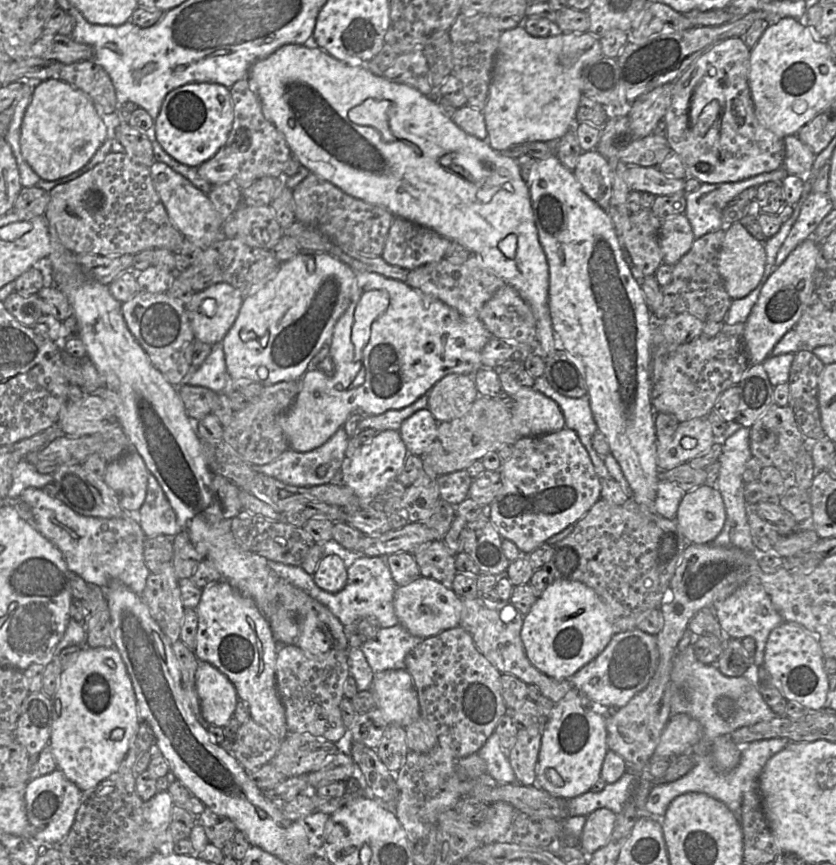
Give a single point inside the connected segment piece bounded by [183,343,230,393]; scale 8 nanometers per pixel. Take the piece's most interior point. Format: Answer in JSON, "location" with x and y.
{"location":[212,374]}

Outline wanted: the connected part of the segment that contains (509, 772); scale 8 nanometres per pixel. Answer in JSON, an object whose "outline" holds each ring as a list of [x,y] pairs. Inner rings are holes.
{"outline":[[[495,731],[477,753],[486,764],[486,773],[498,783],[516,783],[514,770],[509,761],[509,751],[504,752]]]}

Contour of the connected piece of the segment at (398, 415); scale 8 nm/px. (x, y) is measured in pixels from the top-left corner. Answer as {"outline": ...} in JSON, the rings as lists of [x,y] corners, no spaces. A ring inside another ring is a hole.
{"outline":[[[428,394],[422,395],[414,403],[402,409],[391,409],[379,415],[369,415],[358,425],[358,432],[373,428],[377,432],[384,430],[399,430],[402,422],[416,411],[428,407]]]}

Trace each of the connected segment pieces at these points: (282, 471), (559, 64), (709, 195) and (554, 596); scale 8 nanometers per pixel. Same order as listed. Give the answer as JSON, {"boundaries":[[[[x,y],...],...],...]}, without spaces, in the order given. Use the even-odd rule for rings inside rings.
{"boundaries":[[[[340,427],[327,442],[311,451],[298,452],[289,448],[271,463],[251,465],[251,468],[297,487],[311,487],[330,483],[341,470],[349,439],[344,427]]],[[[523,25],[505,30],[499,38],[488,97],[483,113],[487,128],[487,142],[495,151],[513,144],[532,141],[559,141],[576,123],[576,113],[583,92],[582,71],[589,64],[604,57],[600,39],[589,31],[559,33],[548,37],[530,35]]],[[[782,166],[738,182],[701,183],[697,189],[685,193],[684,214],[691,224],[695,239],[725,228],[722,221],[724,208],[745,189],[768,181],[781,183],[787,174]]],[[[556,579],[524,616],[521,639],[531,664],[555,680],[570,678],[595,659],[615,635],[607,607],[598,594],[578,581]]]]}

